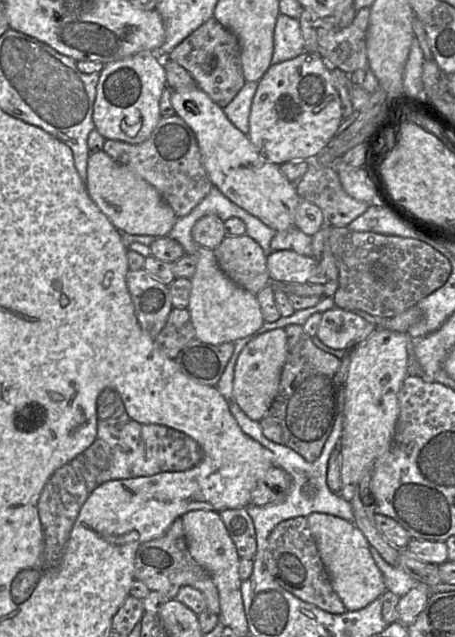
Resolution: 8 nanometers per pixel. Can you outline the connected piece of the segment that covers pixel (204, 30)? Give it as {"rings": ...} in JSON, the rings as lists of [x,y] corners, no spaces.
{"rings":[[[215,17],[210,18],[185,38],[163,61],[165,59],[173,60],[185,68],[194,78],[198,87],[222,109],[235,98],[246,83],[239,40]]]}

